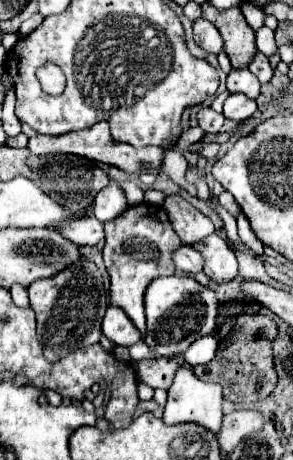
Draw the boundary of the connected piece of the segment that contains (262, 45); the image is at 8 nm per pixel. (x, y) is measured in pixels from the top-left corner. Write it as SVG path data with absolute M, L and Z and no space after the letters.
M263 26L263 28L257 32L257 50L263 52L265 56L271 56L271 54L277 52L275 38L273 38L273 30L269 30L267 26Z

